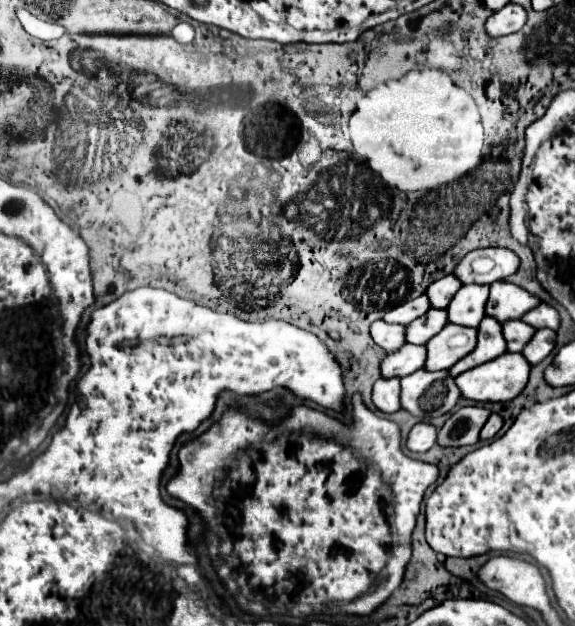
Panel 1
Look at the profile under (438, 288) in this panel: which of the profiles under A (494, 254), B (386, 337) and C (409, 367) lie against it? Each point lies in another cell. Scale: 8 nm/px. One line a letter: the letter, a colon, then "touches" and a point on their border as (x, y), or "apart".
A: touches (457, 278)
B: apart
C: apart

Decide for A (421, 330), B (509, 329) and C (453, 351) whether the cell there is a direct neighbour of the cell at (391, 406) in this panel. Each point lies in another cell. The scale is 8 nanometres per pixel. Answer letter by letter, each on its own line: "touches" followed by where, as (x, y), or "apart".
A: apart
B: apart
C: apart

